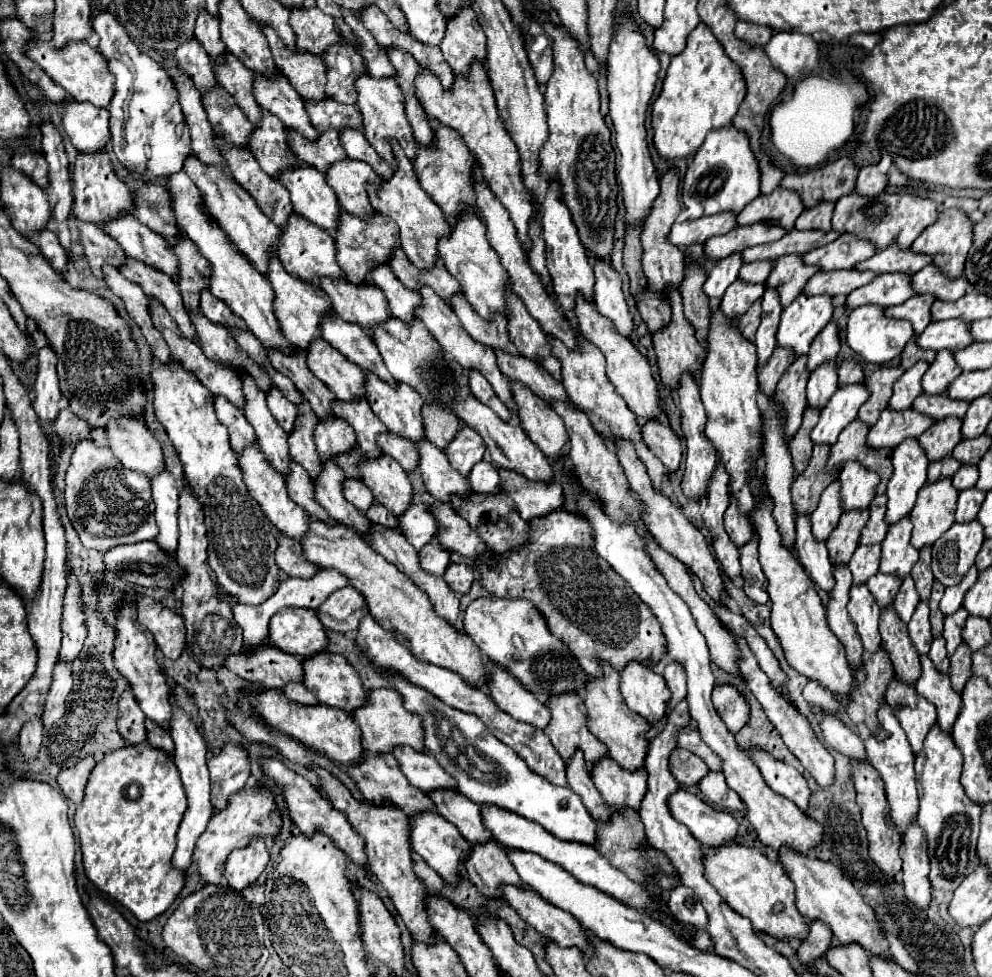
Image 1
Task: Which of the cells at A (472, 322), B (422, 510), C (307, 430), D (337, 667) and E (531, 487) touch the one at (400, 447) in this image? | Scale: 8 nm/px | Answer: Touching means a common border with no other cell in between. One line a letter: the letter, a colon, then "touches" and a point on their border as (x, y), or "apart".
A: apart
B: apart
C: apart
D: apart
E: apart

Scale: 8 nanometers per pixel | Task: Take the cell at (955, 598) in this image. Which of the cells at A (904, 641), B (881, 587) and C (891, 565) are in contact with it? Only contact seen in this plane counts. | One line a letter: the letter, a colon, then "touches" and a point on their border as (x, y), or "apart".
A: apart
B: apart
C: apart

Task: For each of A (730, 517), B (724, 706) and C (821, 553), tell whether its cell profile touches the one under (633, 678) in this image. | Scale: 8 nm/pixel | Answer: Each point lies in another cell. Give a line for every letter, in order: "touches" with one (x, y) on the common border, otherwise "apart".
A: apart
B: apart
C: apart

